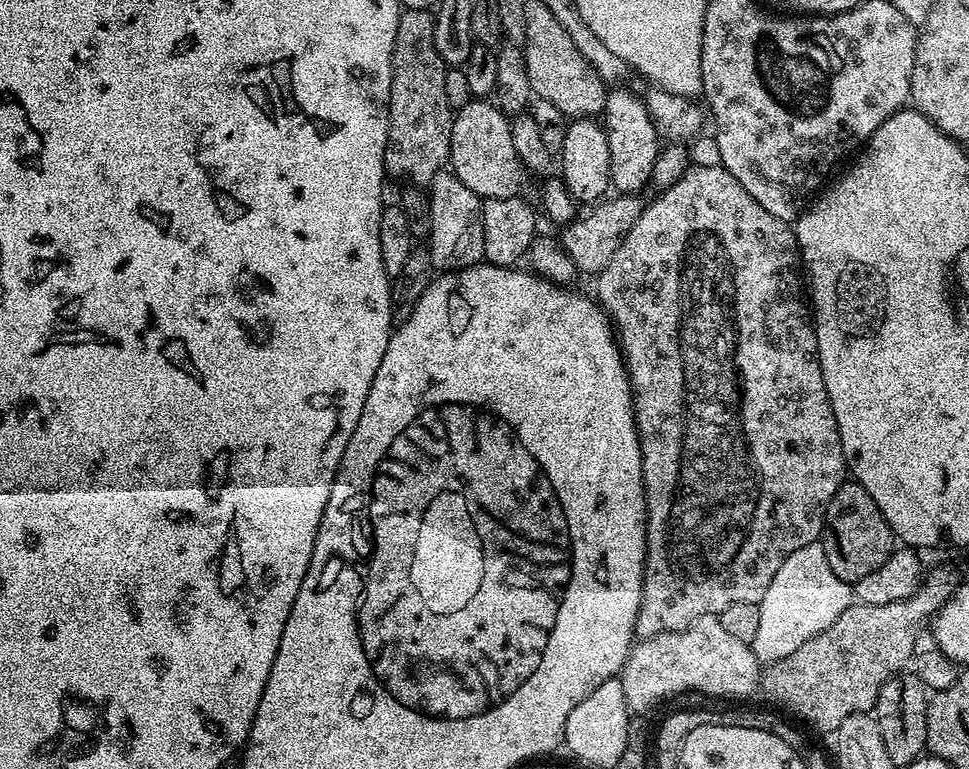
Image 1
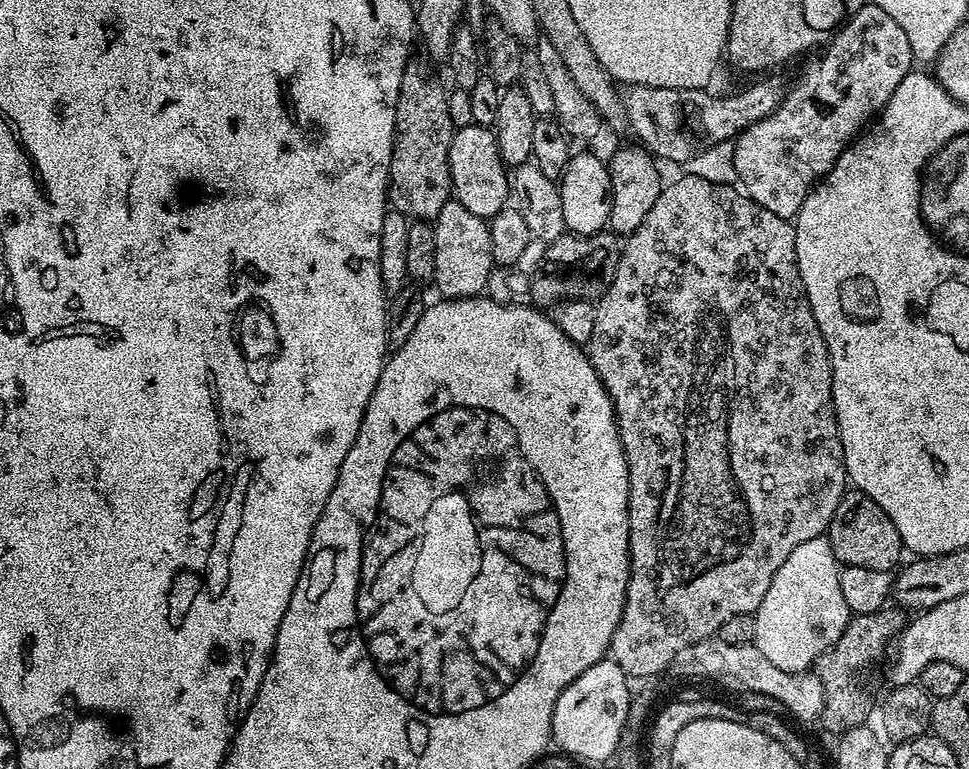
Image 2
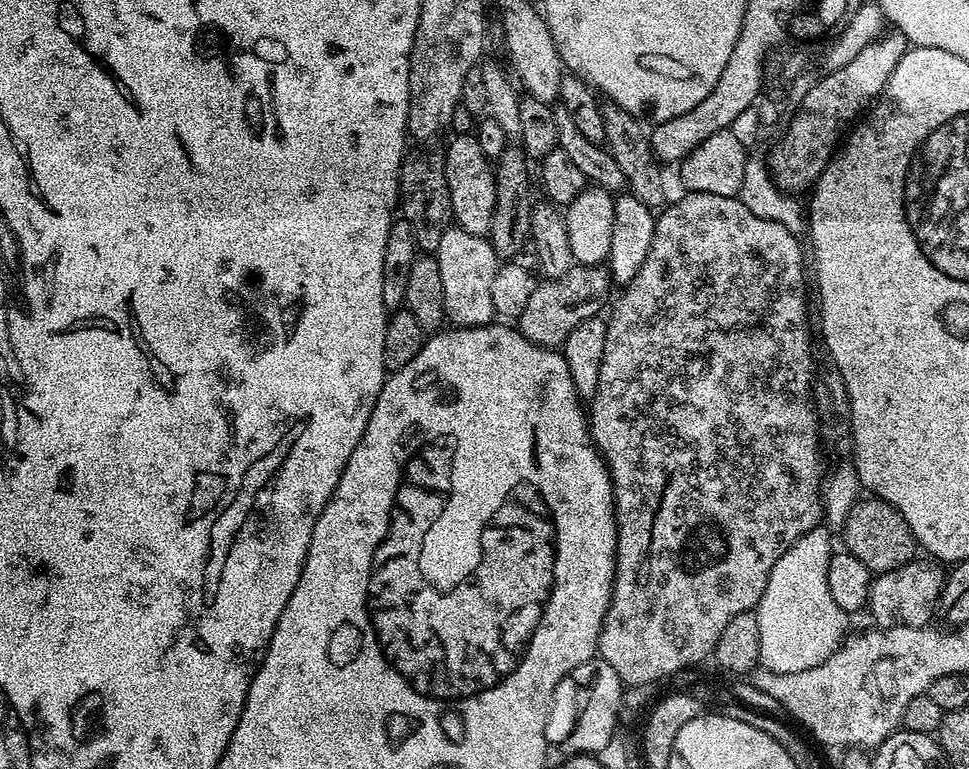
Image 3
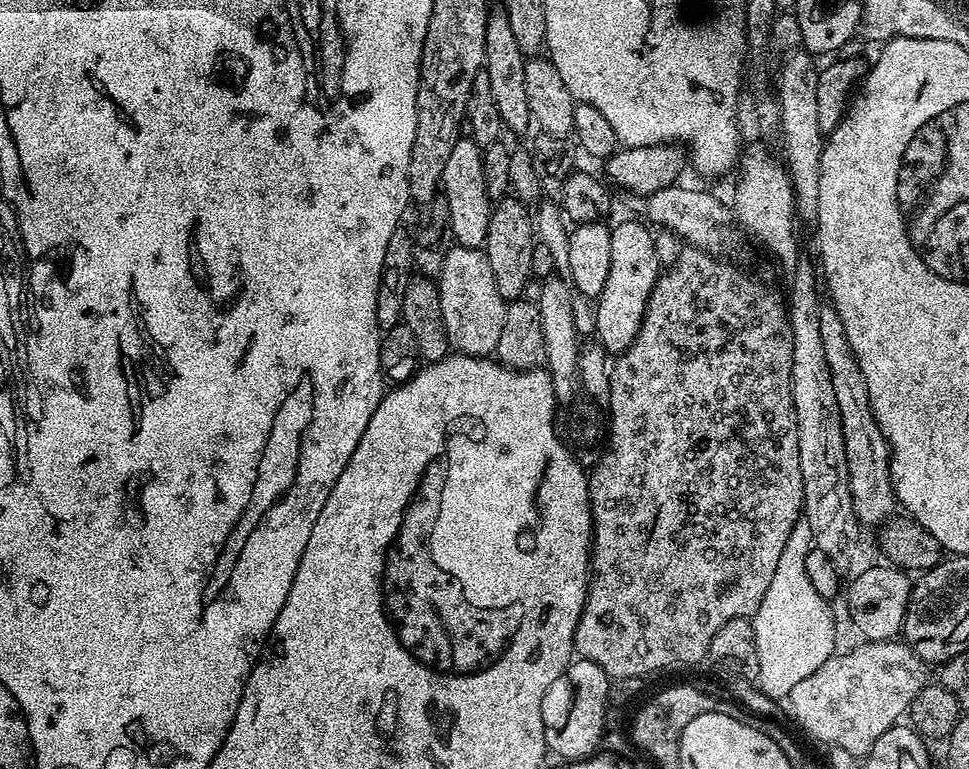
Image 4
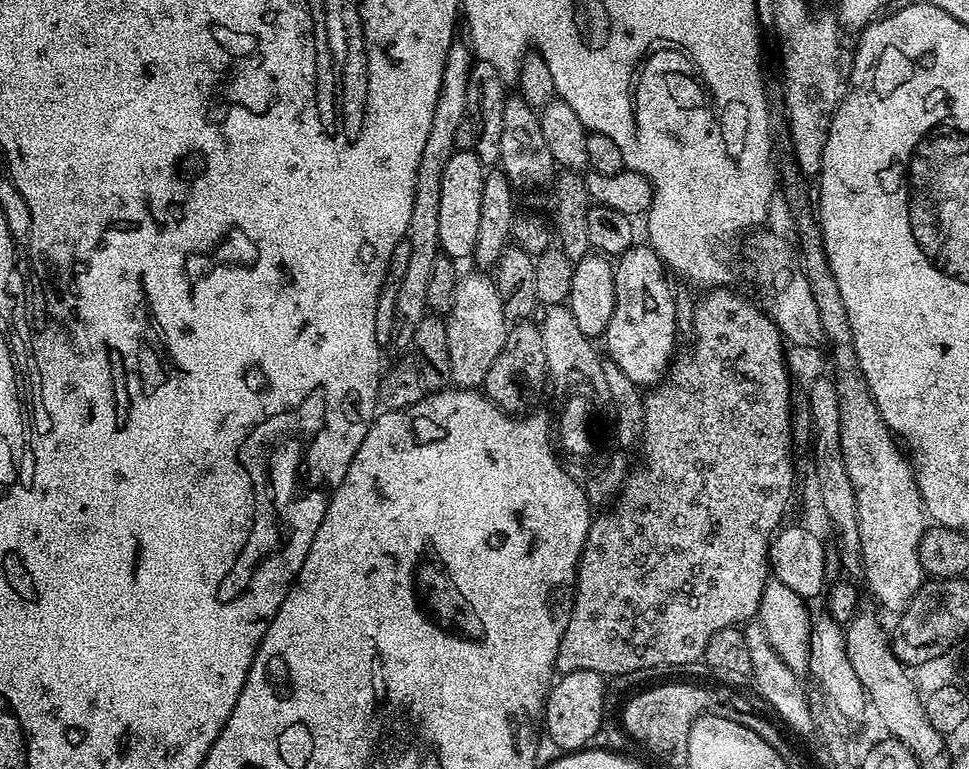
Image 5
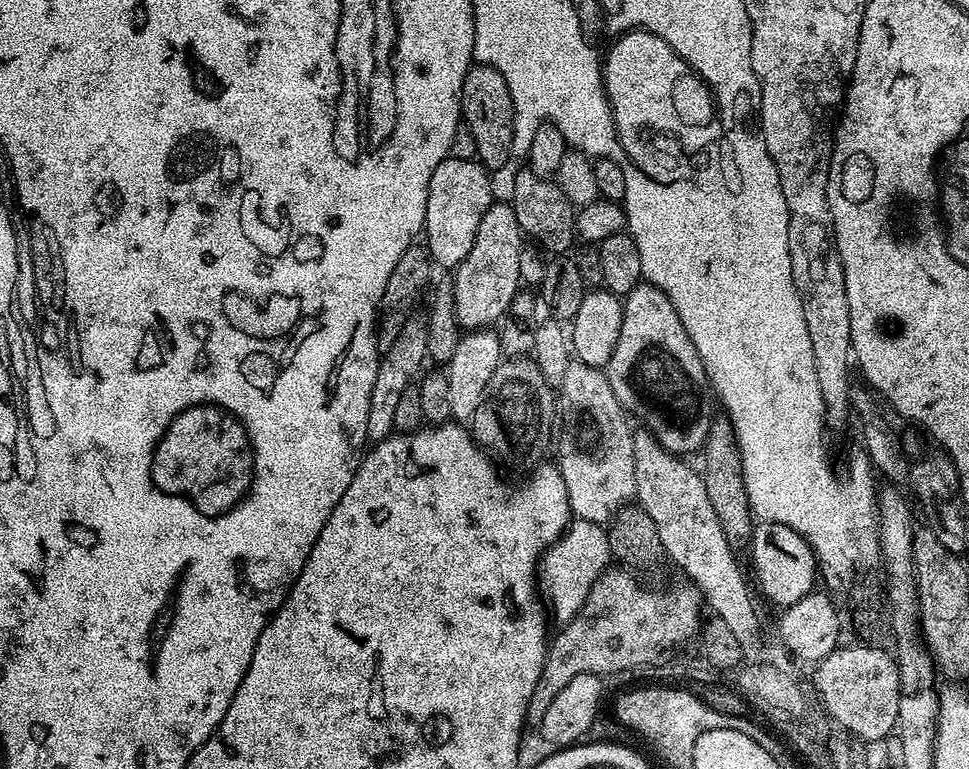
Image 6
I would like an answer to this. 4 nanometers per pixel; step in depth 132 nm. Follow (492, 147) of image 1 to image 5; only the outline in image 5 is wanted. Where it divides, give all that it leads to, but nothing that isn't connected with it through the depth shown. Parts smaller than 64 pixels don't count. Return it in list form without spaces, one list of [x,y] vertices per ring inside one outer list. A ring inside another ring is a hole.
[[[475,151],[452,153],[446,170],[442,170],[440,197],[438,198],[438,238],[440,251],[453,262],[469,259],[478,242],[478,217],[482,207],[482,182],[486,165],[476,157]]]

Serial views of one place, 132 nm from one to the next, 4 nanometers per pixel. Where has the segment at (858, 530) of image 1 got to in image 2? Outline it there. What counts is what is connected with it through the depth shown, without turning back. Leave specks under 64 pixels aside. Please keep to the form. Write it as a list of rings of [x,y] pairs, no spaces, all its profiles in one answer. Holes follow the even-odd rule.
[[[845,491],[838,502],[838,510],[834,510],[826,537],[840,566],[849,564],[866,566],[866,570],[892,572],[901,563],[902,545],[898,530],[894,530],[894,522],[890,522],[890,518],[886,518],[886,510],[882,510],[882,506],[878,506],[878,502],[874,502],[864,492]]]

